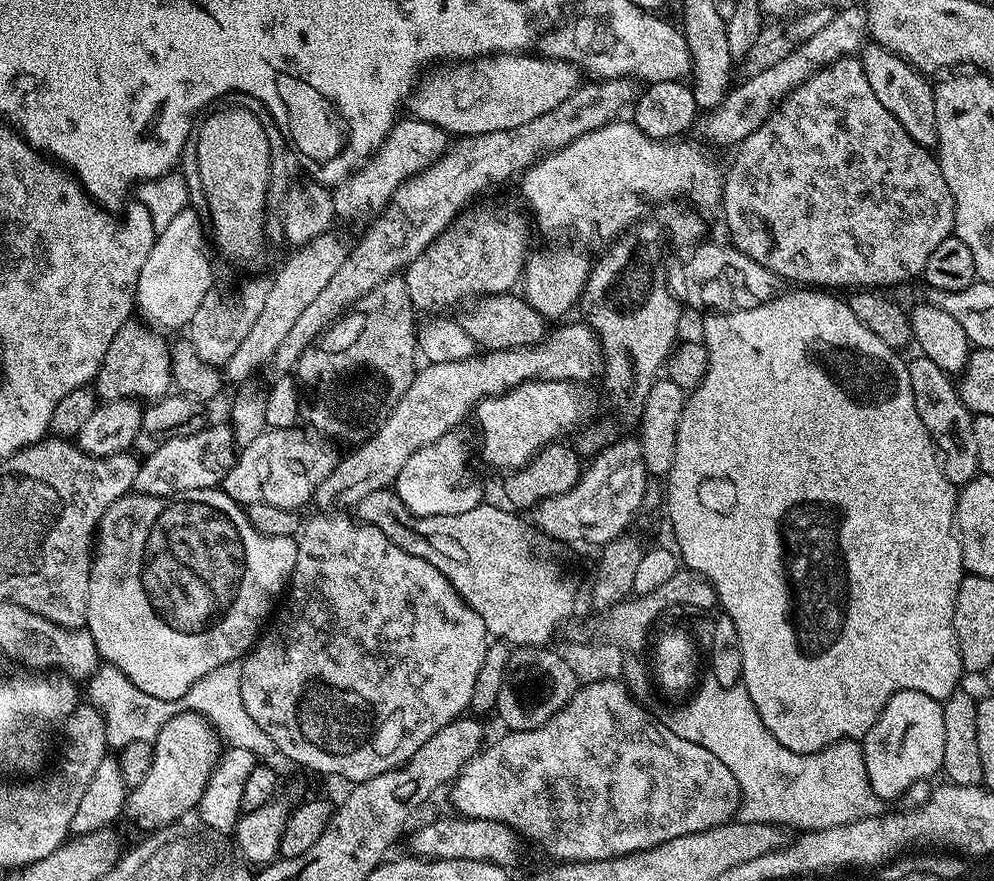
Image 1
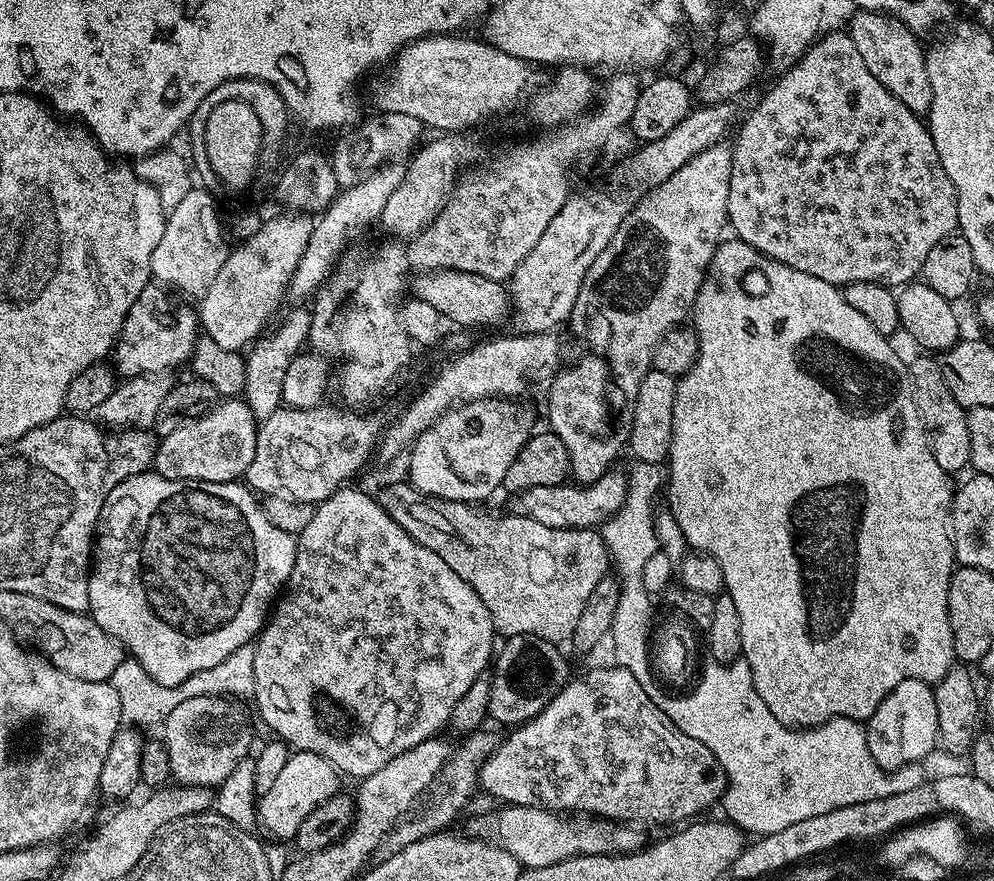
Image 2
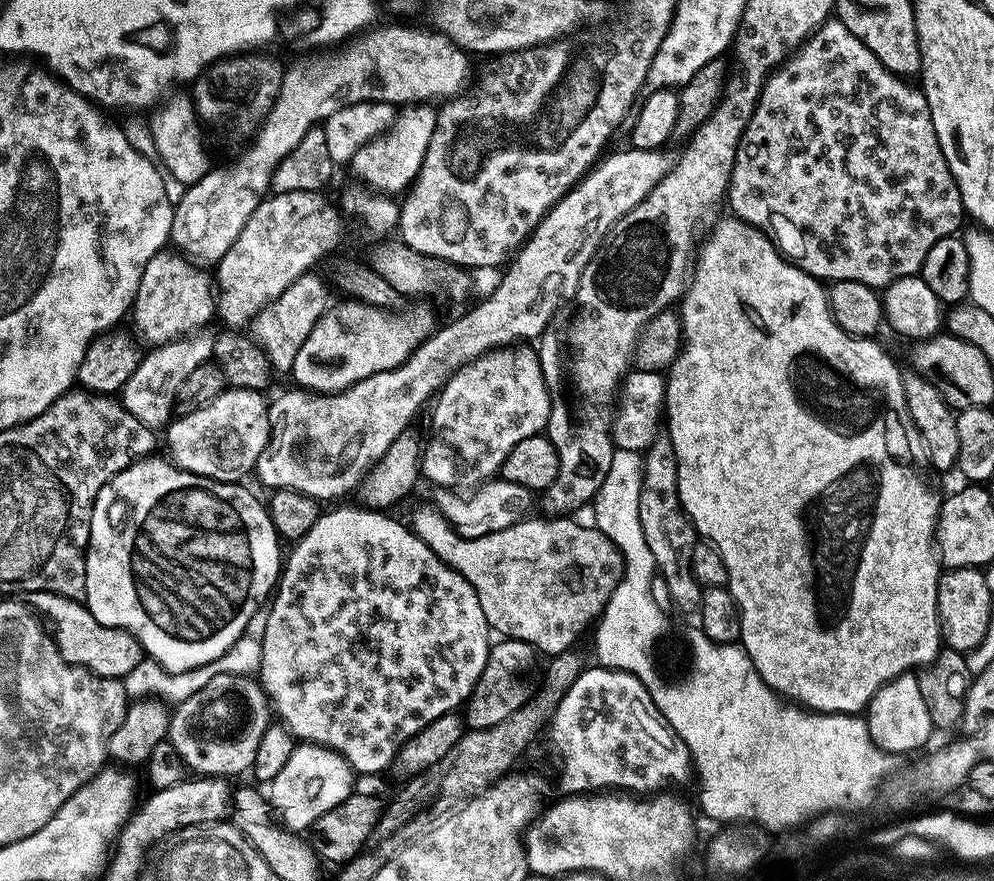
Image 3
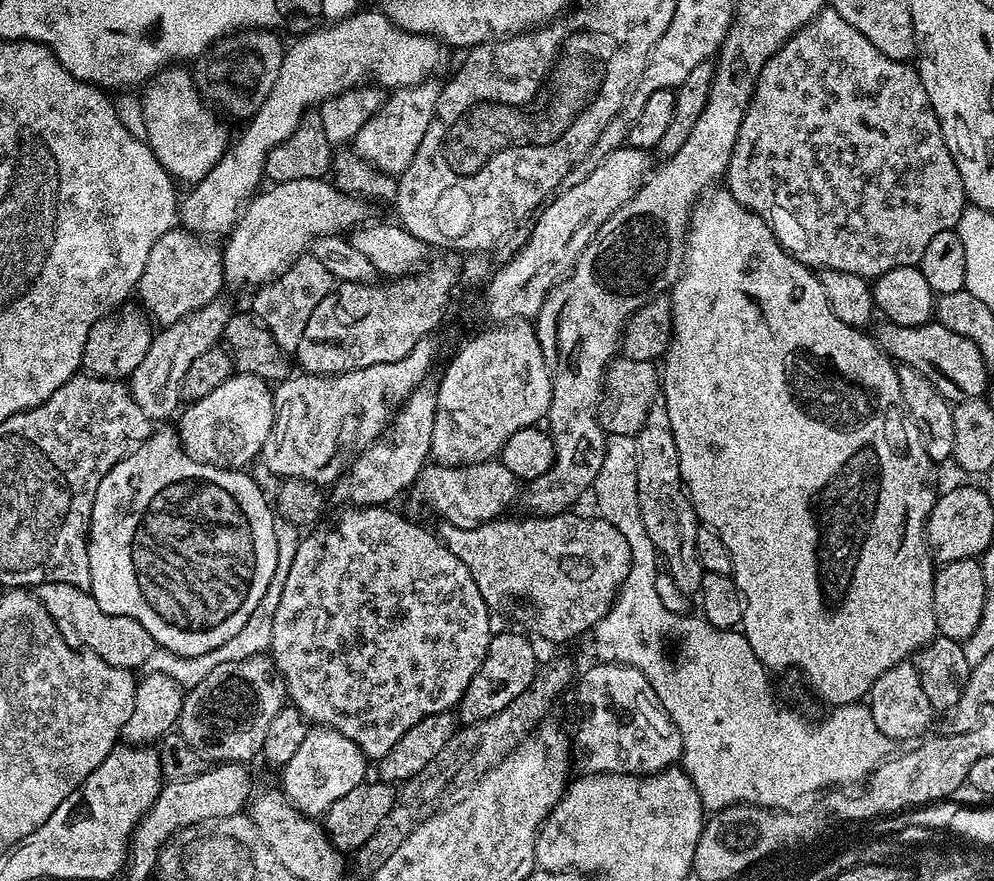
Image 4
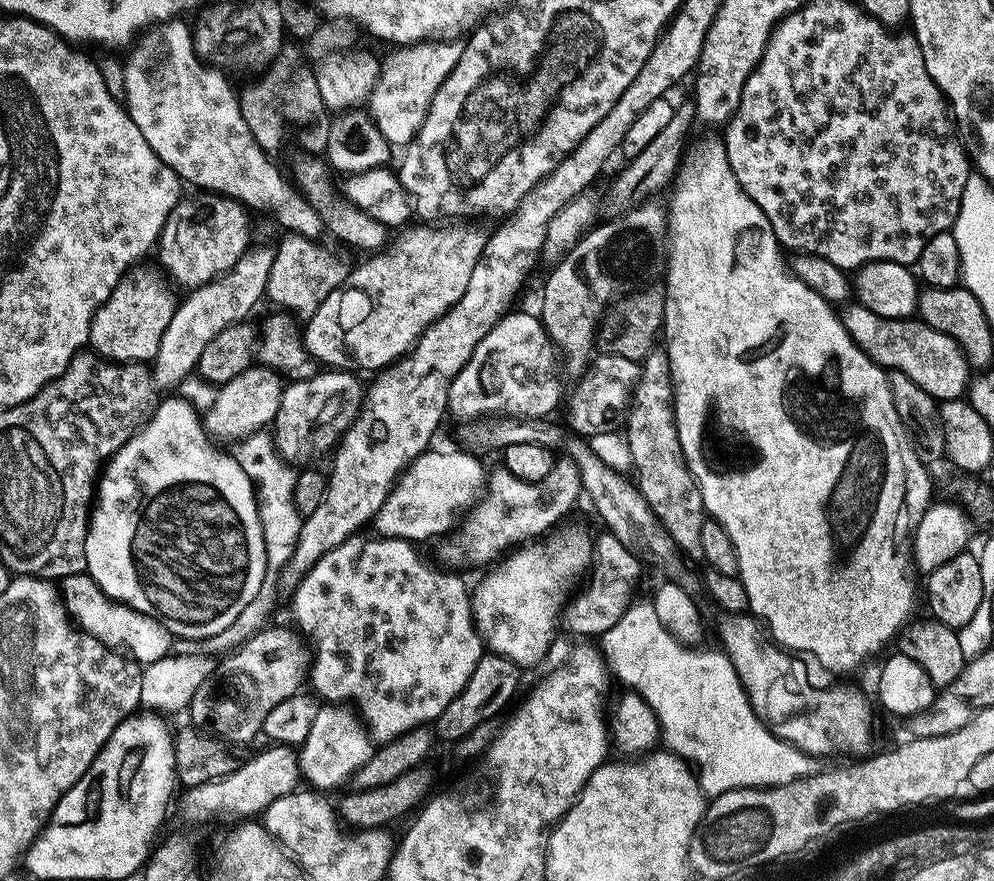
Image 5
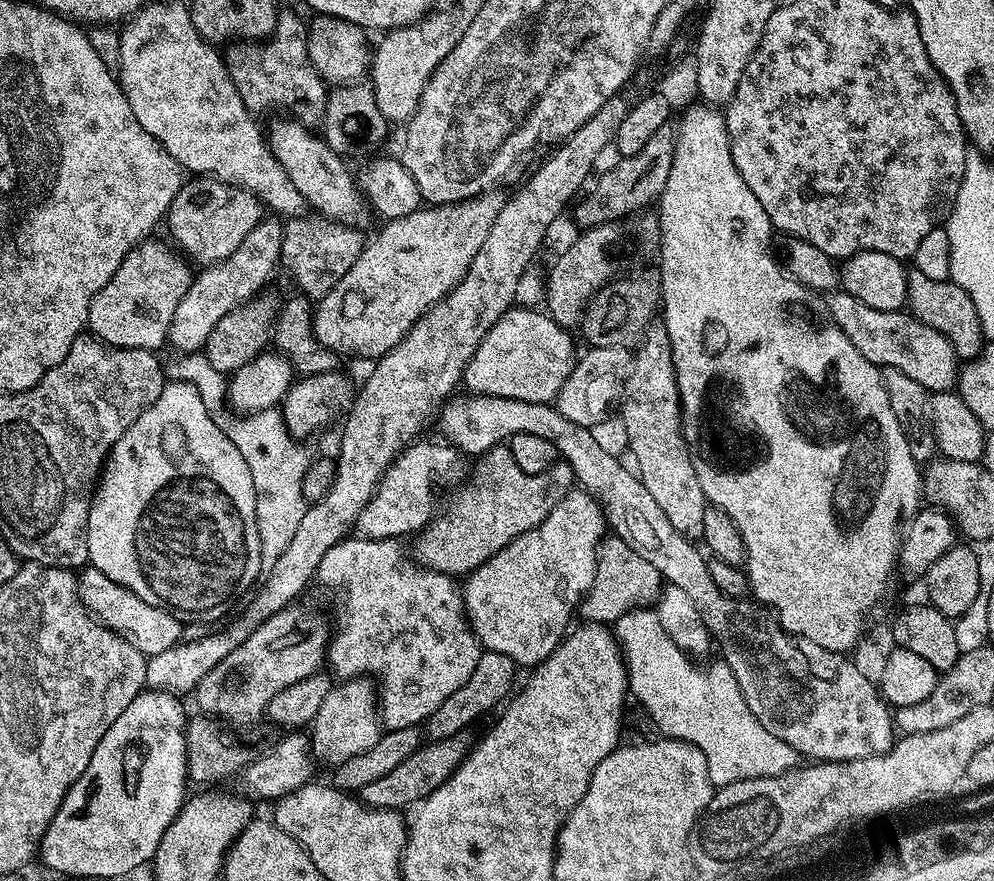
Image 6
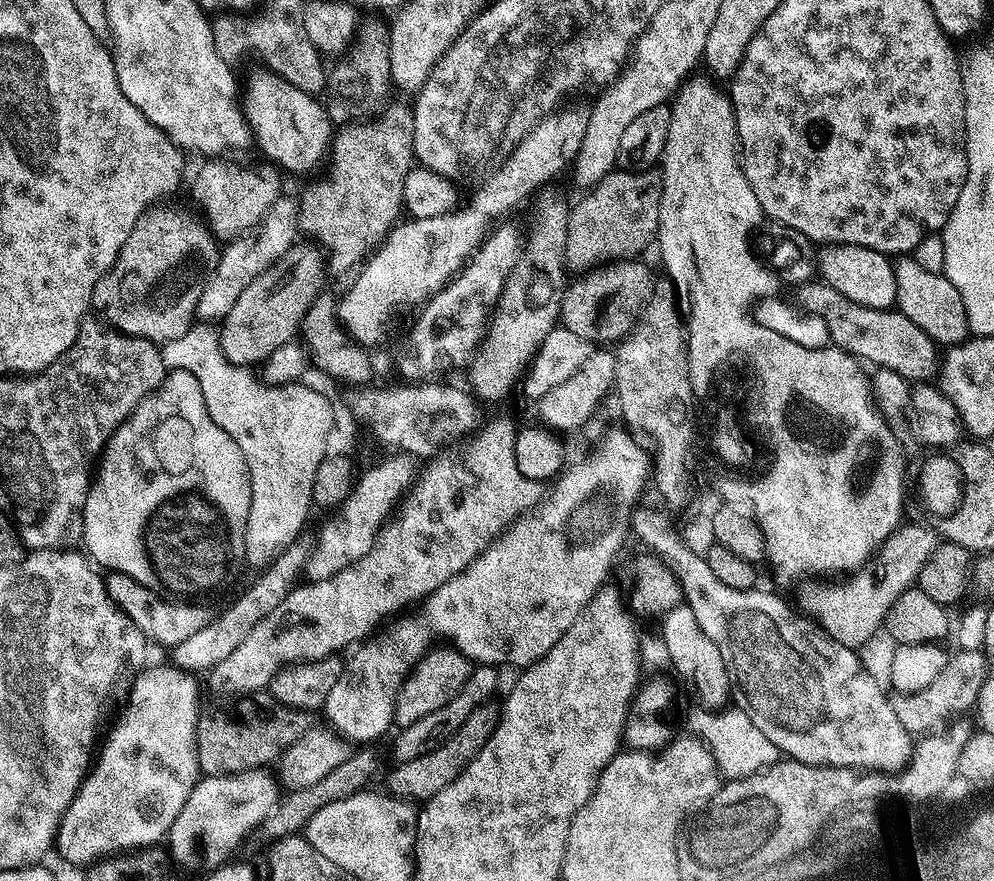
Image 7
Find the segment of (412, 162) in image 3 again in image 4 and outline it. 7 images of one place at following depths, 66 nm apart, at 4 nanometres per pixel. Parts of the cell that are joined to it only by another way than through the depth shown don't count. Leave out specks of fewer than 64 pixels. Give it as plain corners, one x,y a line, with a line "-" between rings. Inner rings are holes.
427,80
410,88
393,91
381,105
379,113
367,120
352,141
354,152
361,161
372,165
377,171
389,175
399,175
413,160
418,144
429,129
436,113
437,99
441,85

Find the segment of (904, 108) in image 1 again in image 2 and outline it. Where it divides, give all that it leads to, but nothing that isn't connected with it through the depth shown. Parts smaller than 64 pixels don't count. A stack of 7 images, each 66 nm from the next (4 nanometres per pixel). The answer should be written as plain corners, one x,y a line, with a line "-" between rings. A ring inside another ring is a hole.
853,11
850,35
854,46
864,56
867,68
902,106
917,114
927,114
932,109
930,74
926,74
925,45
920,45
917,33
907,28
900,20
885,16
883,12

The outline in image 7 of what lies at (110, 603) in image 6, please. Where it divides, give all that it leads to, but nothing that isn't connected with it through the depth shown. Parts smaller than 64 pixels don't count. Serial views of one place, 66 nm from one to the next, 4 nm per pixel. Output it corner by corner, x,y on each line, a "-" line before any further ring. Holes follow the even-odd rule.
121,572
111,573
107,577
106,587
112,603
129,616
134,626
138,626
138,630
142,630
142,634
148,637
153,645
161,644
164,650
171,650
178,646
178,642
186,642
190,634
195,634
197,630
202,630
202,626
209,624
214,615
213,609
196,604
200,602
177,602
175,599
165,598

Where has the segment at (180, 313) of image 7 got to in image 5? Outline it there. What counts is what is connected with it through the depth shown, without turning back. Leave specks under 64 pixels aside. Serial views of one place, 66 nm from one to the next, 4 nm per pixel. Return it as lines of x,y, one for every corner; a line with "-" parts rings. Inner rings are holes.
144,266
137,267
120,279
110,298
106,298
90,322
88,344
91,351
113,364
144,364
154,360
162,334
178,305
168,293
169,285
161,280
154,273
147,272

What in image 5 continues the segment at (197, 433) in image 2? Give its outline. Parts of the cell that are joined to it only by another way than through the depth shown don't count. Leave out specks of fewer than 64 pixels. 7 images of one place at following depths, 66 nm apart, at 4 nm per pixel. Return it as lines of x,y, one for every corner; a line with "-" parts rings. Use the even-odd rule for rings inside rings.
252,364
232,378
230,382
221,385
210,408
205,410
203,424
205,431
215,439
226,438
241,441
269,427
277,416
284,382
280,374
261,364

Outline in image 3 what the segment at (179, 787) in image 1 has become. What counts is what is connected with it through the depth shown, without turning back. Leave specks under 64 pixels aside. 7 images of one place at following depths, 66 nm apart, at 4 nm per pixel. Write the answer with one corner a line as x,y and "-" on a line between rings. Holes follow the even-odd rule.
218,674
183,702
175,705
168,722
167,740
178,750
185,769
197,777
233,778
247,773
270,723
268,696
259,679

